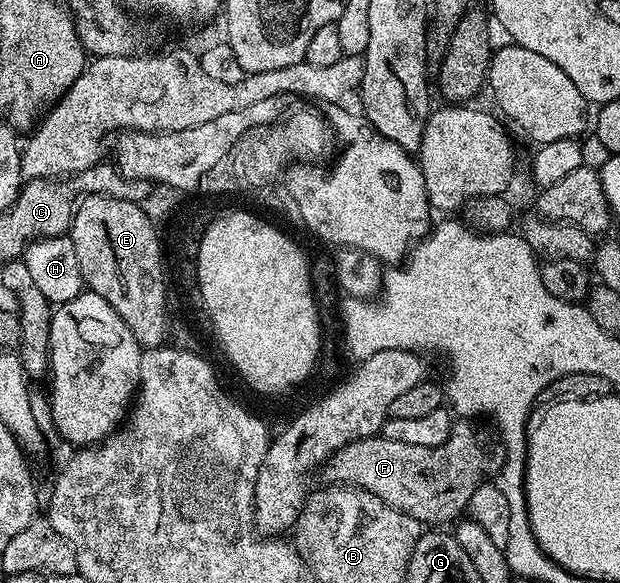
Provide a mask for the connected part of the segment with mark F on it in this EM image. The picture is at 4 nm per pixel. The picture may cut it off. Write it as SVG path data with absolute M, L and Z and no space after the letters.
M469 419L454 422L448 439L435 447L402 443L387 439L384 435L355 440L326 459L319 471L321 483L348 484L365 489L393 509L411 515L422 525L441 527L444 526L441 525L443 523L450 524L462 516L471 503L471 495L475 495L475 487L479 487L486 480L485 468L488 467L489 461L500 462L503 457L502 442L492 432L489 434L487 430L476 429L473 425L476 424Z

